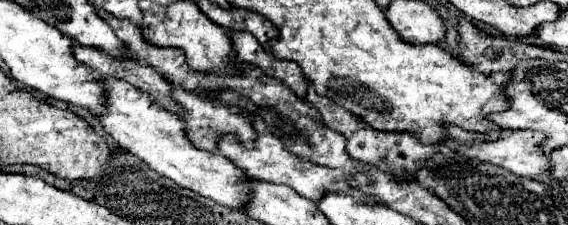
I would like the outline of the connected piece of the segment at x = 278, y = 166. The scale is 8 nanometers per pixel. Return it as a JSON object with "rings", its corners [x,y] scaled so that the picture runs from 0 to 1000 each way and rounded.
{"rings":[[[468,587],[468,596],[454,596],[451,622],[447,622],[447,658],[433,658],[415,604],[401,604],[401,596],[391,596],[387,622],[384,622],[384,676],[391,693],[398,693],[412,738],[426,747],[433,764],[433,782],[440,791],[454,791],[454,800],[468,800],[468,809],[486,809],[486,818],[504,818],[511,836],[518,836],[528,871],[542,880],[542,889],[560,889],[567,862],[574,853],[613,853],[620,862],[623,880],[634,880],[634,889],[648,889],[648,871],[641,871],[634,844],[620,836],[616,809],[606,791],[602,756],[595,747],[577,747],[577,738],[563,738],[563,729],[553,729],[553,720],[539,720],[539,711],[528,711],[525,693],[511,684],[493,613],[486,613],[479,587]]]}

